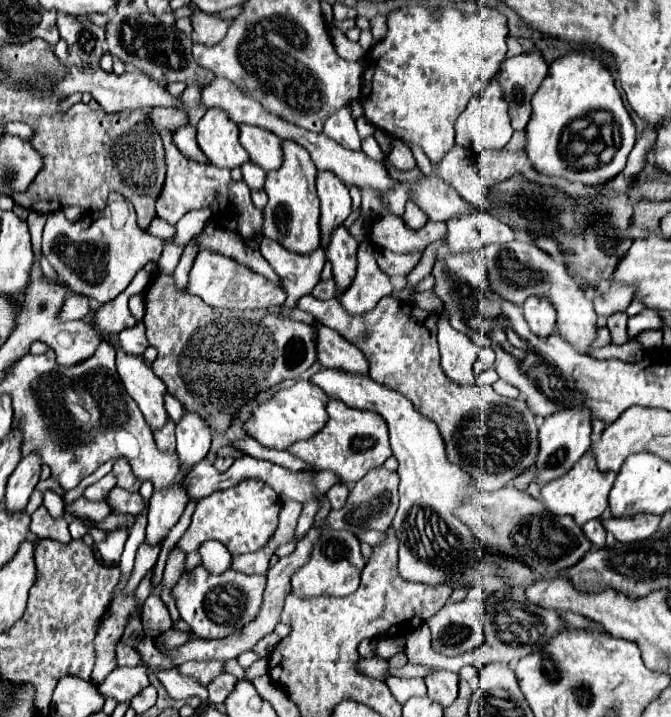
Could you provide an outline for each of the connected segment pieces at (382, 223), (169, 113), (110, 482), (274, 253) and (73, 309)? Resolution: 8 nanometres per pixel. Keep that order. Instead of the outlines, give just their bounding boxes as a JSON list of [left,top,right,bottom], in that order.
[[373,216,447,254],[151,108,189,132],[83,472,117,501],[261,238,325,310],[61,294,95,324]]

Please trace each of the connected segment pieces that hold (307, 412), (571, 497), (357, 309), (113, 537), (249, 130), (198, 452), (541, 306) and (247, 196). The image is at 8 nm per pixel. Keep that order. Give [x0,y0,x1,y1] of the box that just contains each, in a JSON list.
[[243,380,327,450],[541,452,615,526],[337,240,393,314],[95,526,129,564],[241,124,283,172],[175,412,211,470],[523,296,555,338],[157,132,263,238]]

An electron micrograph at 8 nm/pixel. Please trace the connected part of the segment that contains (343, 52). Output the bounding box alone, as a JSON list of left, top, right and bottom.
[331,28,365,62]

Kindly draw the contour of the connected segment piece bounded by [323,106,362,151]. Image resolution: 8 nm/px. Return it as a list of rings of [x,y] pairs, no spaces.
[[[343,106],[339,112],[335,112],[333,116],[329,116],[329,120],[325,122],[323,134],[329,136],[329,138],[333,138],[335,142],[347,149],[354,151],[362,150],[362,142],[357,128],[355,128],[355,120],[351,118],[349,106]]]

